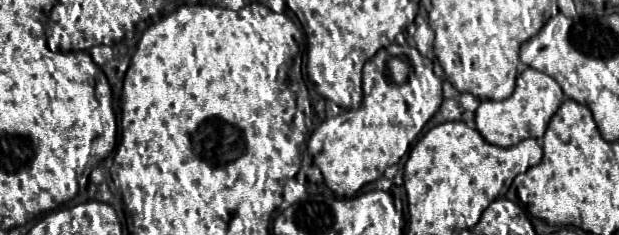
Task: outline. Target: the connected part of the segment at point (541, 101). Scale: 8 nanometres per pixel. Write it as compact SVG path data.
M525 68L521 76L517 76L515 92L507 100L485 100L475 110L475 122L481 136L495 146L513 146L519 144L525 138L541 138L547 130L547 124L551 116L557 112L557 108L563 104L565 94L561 86L547 74Z

